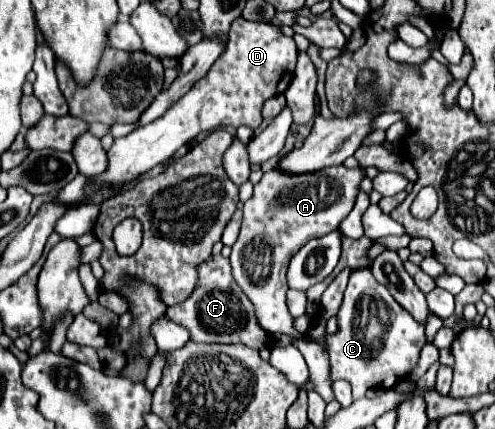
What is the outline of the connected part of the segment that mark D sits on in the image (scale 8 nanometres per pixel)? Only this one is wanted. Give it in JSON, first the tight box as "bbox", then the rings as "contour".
{"bbox":[90,17,298,187],"contour":[[[244,17],[234,19],[226,51],[216,59],[214,67],[210,67],[210,71],[154,123],[148,123],[146,127],[140,127],[130,135],[116,139],[114,145],[106,151],[106,171],[90,177],[90,183],[110,183],[116,187],[124,185],[168,159],[184,143],[196,139],[200,133],[218,129],[222,125],[246,125],[250,129],[256,129],[262,123],[260,109],[264,101],[268,97],[284,93],[290,85],[290,79],[294,77],[296,57],[298,49],[294,39],[282,35],[276,25],[264,21],[248,21]]]}

